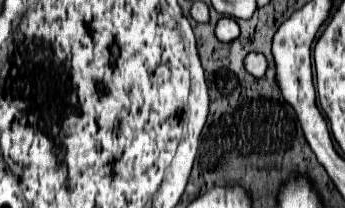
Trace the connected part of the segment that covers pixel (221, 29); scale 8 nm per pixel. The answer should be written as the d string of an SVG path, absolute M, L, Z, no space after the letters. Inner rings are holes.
M221 18L217 22L217 28L215 28L215 34L221 42L233 42L239 38L241 30L239 30L239 24L235 22L235 18Z

